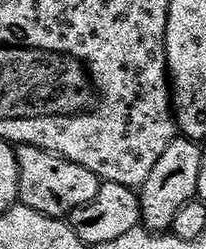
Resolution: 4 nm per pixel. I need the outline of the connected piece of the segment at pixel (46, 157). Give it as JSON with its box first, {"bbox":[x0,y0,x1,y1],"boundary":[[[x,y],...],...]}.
{"bbox":[16,145,102,220],"boundary":[[[23,145],[16,147],[16,156],[20,170],[19,202],[23,206],[46,217],[67,220],[74,213],[74,209],[82,209],[82,205],[90,205],[90,201],[98,197],[102,181],[82,165],[63,159],[52,151]]]}

